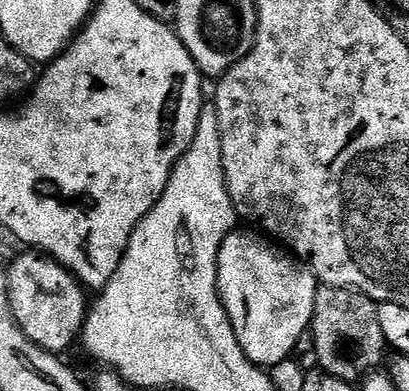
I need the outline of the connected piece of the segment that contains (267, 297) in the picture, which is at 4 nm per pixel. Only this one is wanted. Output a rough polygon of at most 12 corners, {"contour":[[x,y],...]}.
{"contour":[[256,232],[219,247],[217,294],[272,367],[310,328],[319,282]]}

